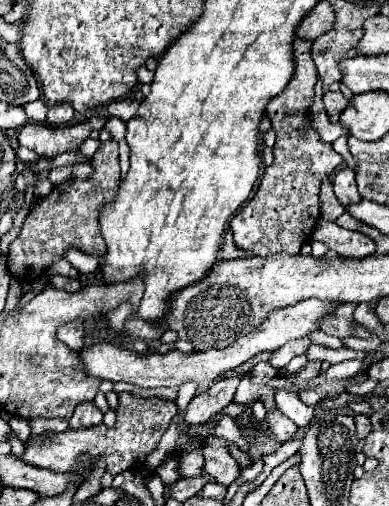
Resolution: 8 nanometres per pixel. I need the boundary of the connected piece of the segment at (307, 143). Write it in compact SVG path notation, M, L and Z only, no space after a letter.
M295 38L293 58L295 74L291 82L267 104L267 116L277 132L277 142L273 146L275 160L271 166L267 166L255 196L243 204L245 208L237 210L229 224L235 244L243 250L251 250L255 256L269 256L275 252L299 254L301 246L311 240L315 224L321 220L321 184L343 162L331 144L319 140L315 130L301 128L305 126L305 116L315 94L313 86L317 82L315 62L311 60L311 40Z

